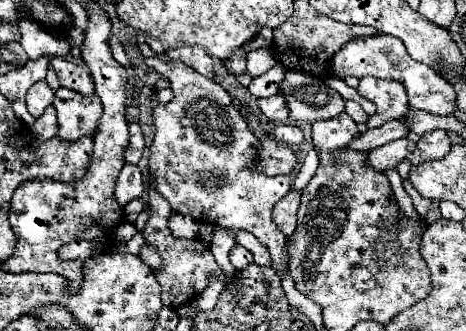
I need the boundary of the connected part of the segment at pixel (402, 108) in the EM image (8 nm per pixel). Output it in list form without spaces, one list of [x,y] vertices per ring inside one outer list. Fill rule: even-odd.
[[[361,78],[357,90],[361,96],[371,100],[377,106],[377,114],[367,120],[369,128],[379,128],[387,120],[403,116],[409,108],[406,90],[400,82]],[[395,108],[399,108],[399,114],[395,112]]]

